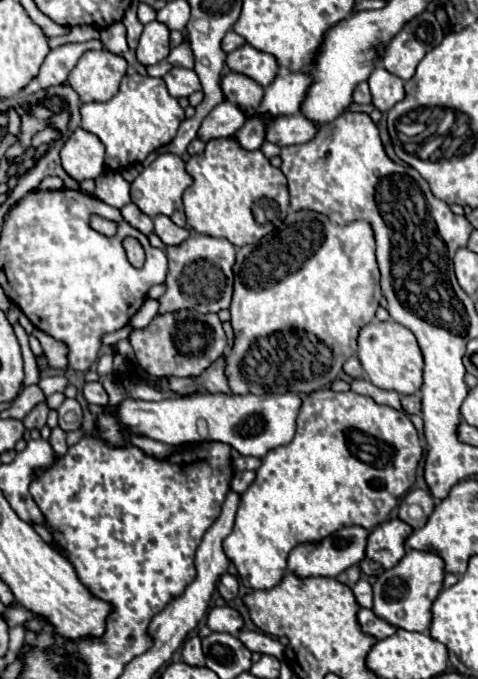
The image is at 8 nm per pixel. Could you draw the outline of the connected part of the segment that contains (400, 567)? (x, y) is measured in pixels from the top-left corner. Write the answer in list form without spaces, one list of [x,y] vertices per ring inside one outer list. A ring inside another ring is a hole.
[[[408,550],[408,554],[390,570],[384,570],[374,584],[372,610],[396,628],[426,632],[430,626],[430,606],[444,584],[444,560],[432,552]]]

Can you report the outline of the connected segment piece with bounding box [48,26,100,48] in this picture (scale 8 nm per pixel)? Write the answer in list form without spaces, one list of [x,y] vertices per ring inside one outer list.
[[[74,26],[68,34],[58,36],[58,38],[50,38],[48,44],[50,44],[50,48],[56,48],[62,44],[70,44],[70,42],[88,42],[92,38],[98,38],[98,36],[100,36],[100,32],[92,26]]]

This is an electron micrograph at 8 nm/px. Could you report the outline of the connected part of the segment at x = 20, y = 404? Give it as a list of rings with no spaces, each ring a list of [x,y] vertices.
[[[28,386],[28,388],[22,388],[22,392],[18,394],[18,398],[14,400],[14,404],[2,412],[4,416],[2,418],[16,418],[16,420],[24,420],[34,406],[42,404],[46,400],[46,396],[42,394],[42,390],[38,386]]]

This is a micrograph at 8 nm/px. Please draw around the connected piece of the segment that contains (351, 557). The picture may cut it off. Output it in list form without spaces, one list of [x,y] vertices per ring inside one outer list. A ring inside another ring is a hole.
[[[350,526],[334,532],[332,536],[324,538],[316,544],[300,544],[296,546],[288,556],[288,570],[296,574],[298,578],[312,578],[312,576],[324,576],[324,578],[336,578],[340,572],[344,572],[350,566],[358,566],[364,560],[366,540],[370,530],[362,526]]]

